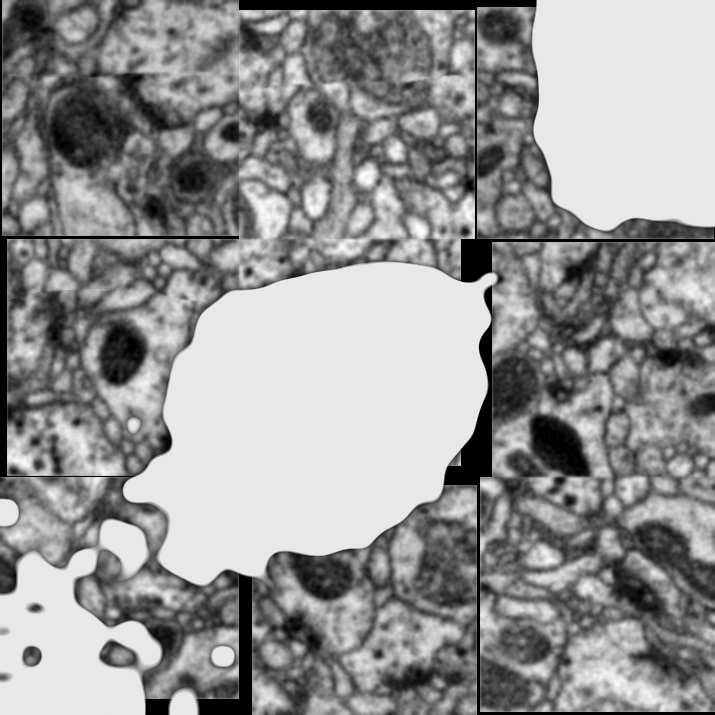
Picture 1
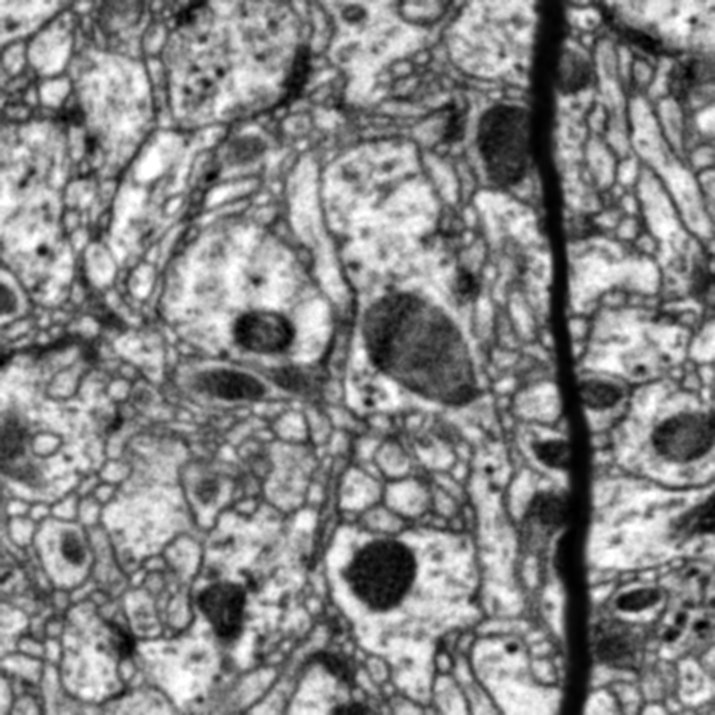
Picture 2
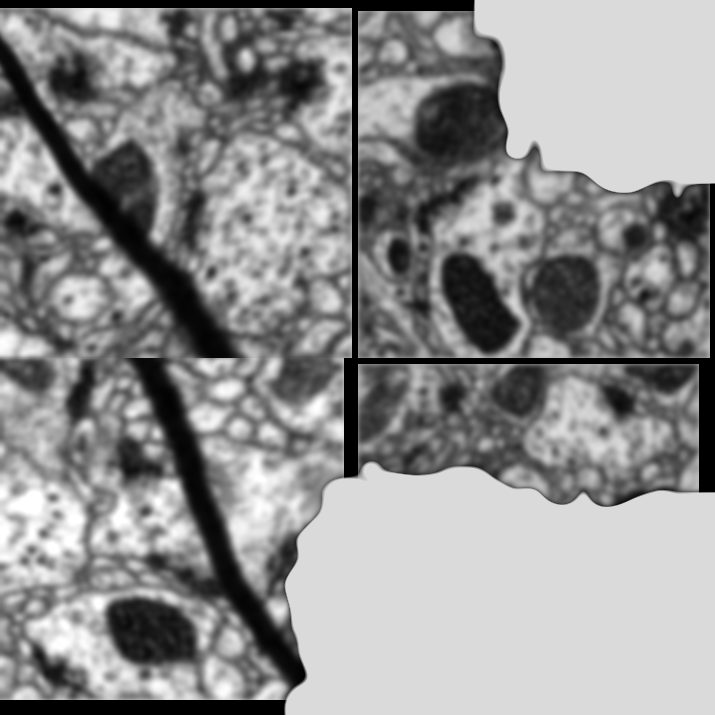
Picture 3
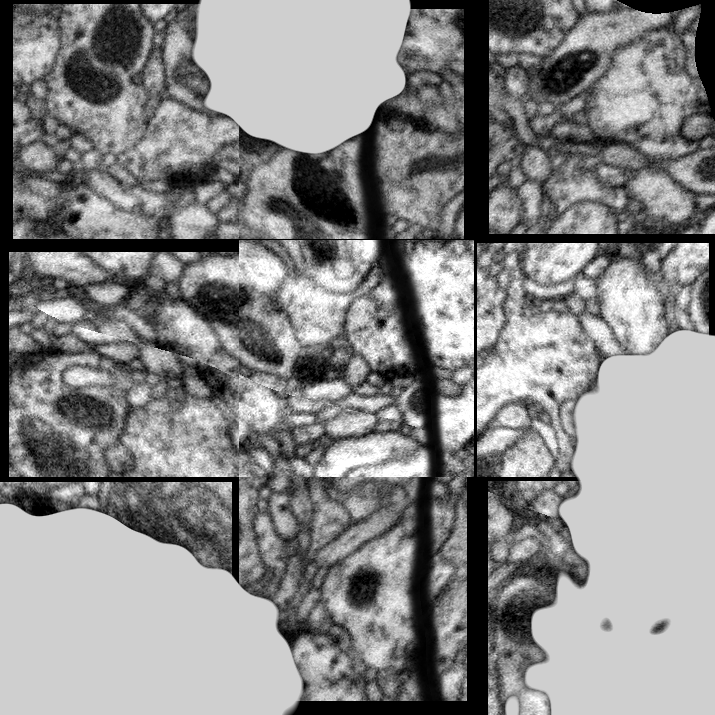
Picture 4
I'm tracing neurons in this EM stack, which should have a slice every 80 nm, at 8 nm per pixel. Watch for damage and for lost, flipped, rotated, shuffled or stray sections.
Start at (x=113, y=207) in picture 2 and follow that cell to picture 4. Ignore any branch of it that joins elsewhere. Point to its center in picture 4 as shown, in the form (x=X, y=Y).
(x=178, y=146)

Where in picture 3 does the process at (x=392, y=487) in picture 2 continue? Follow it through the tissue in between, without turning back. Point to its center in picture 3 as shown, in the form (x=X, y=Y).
(x=226, y=686)

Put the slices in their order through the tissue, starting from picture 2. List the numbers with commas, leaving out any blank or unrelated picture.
2, 3, 1, 4

